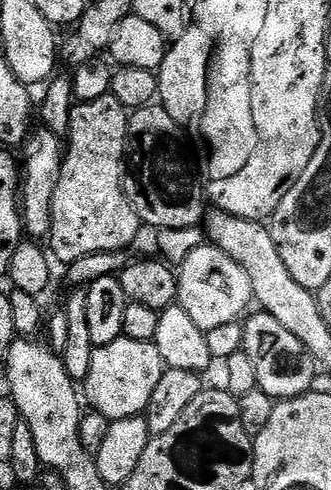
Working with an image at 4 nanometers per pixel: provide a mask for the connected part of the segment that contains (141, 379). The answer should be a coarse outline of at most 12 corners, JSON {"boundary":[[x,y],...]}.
{"boundary":[[154,341],[96,347],[87,401],[110,422],[146,414],[164,371]]}

